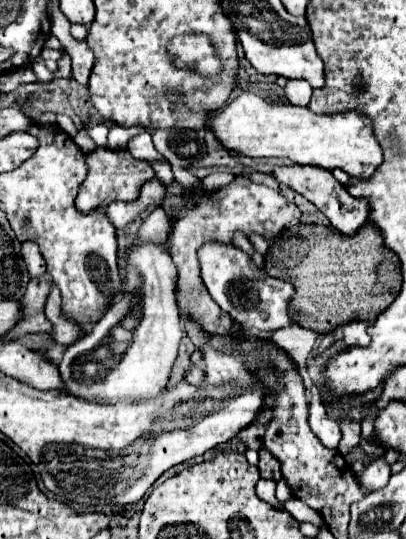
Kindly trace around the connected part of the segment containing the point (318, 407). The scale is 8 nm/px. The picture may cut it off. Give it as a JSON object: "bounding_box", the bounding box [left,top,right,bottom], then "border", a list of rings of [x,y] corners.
{"bounding_box":[310,385,342,449],"border":[[[318,385],[310,387],[310,427],[316,433],[316,437],[322,439],[322,445],[326,445],[328,449],[338,449],[342,437],[340,427],[326,415]]]}

